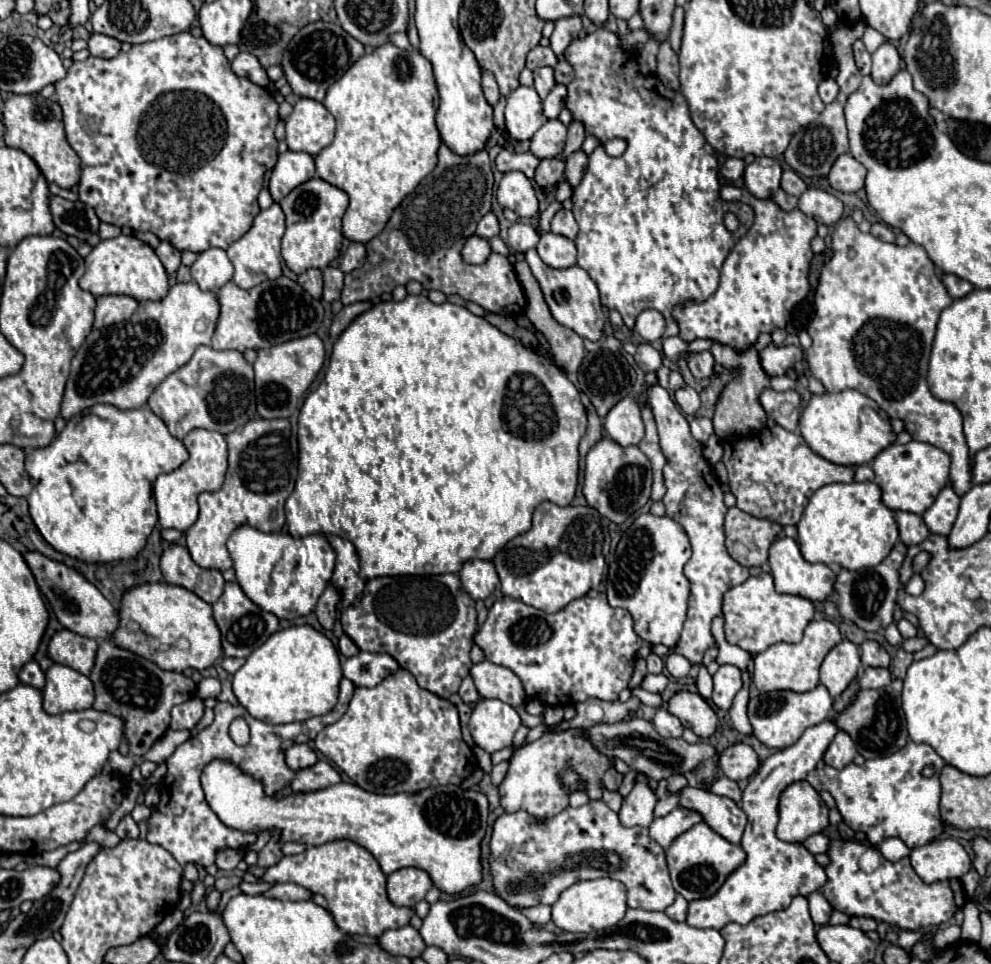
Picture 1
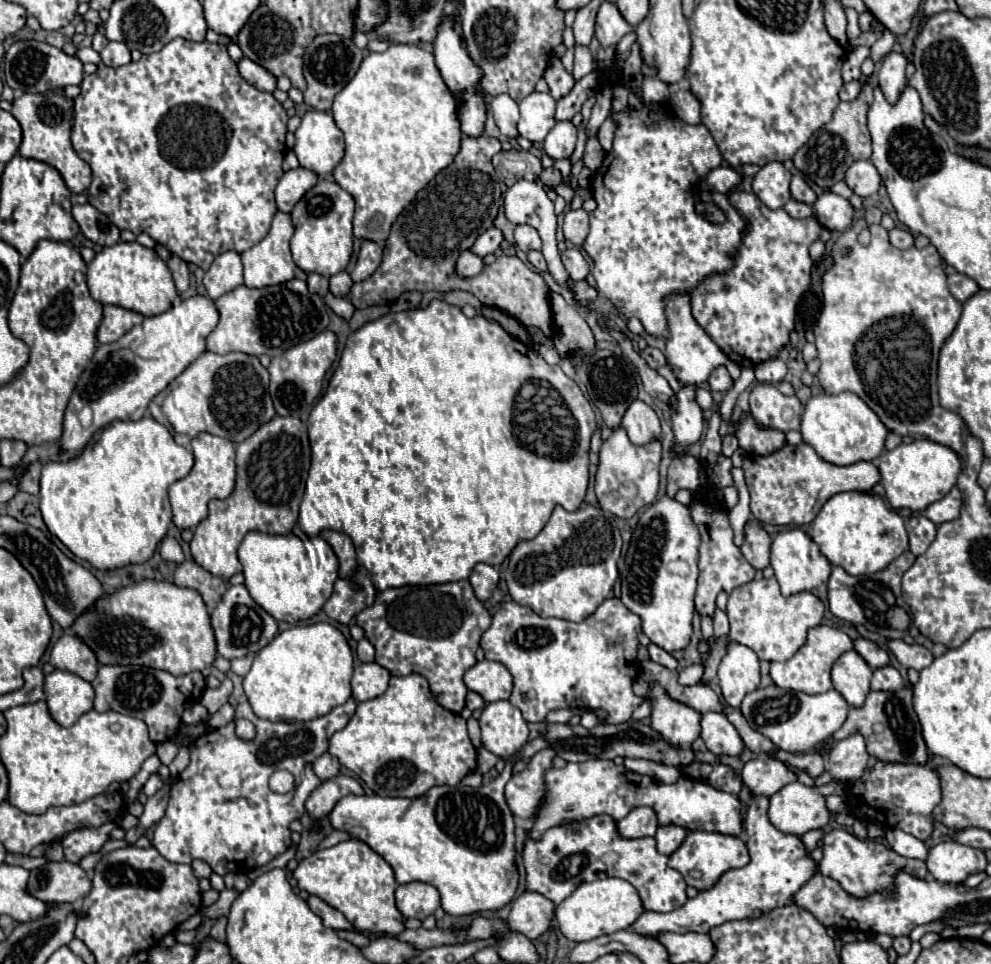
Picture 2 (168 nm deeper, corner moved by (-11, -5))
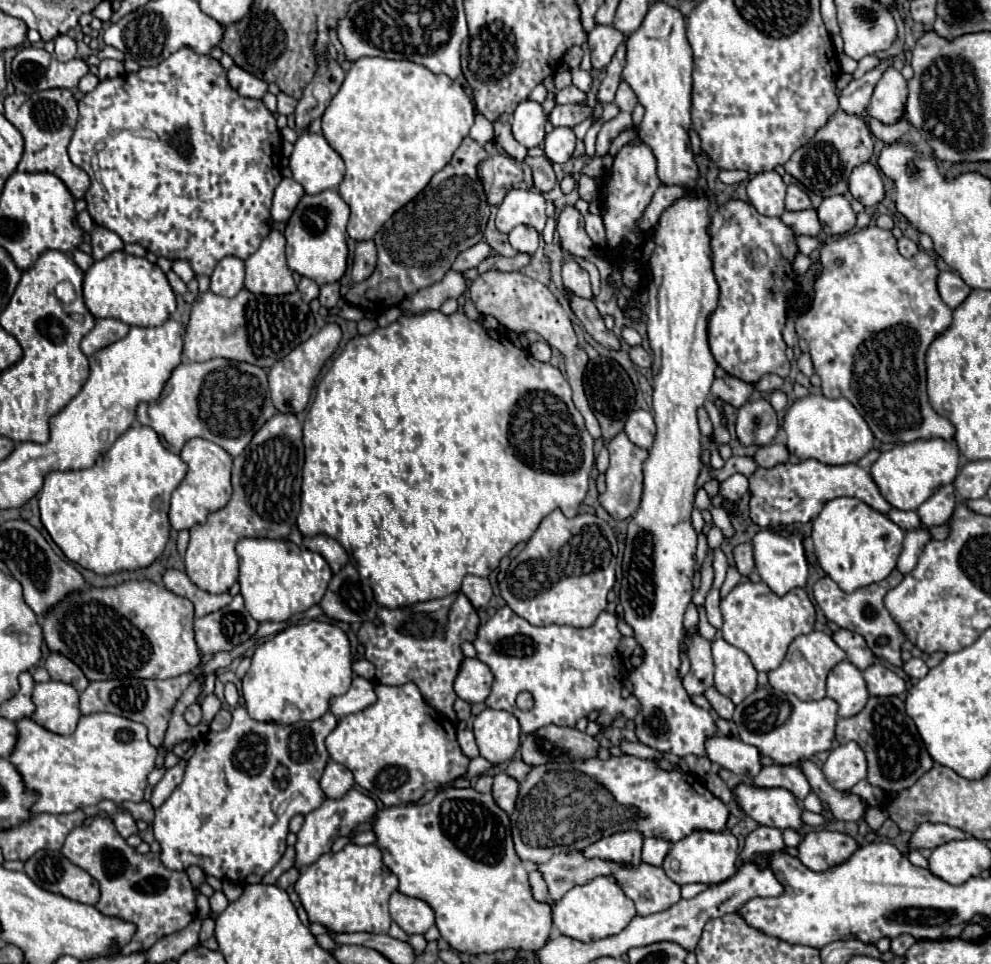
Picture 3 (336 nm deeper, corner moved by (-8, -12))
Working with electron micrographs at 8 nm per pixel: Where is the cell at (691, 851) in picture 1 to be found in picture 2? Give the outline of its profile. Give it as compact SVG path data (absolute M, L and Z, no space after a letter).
M694 831L688 833L684 843L670 855L670 867L680 871L684 881L698 891L710 889L718 877L730 869L744 867L750 861L748 849L740 837L734 835L722 835L722 833L708 833L708 831Z

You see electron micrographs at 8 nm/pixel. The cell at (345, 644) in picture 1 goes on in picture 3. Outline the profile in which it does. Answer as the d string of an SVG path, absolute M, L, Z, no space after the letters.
M357 660L355 664L353 664L353 672L355 674L359 674L359 676L363 676L363 678L369 678L369 680L373 680L373 676L375 676L375 666L369 662L369 660Z

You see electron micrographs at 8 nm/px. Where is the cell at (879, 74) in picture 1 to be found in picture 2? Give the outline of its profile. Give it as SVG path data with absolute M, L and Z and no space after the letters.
M888 53L882 61L878 73L878 87L888 103L896 103L896 99L900 99L902 91L906 89L906 63L908 59L902 53Z

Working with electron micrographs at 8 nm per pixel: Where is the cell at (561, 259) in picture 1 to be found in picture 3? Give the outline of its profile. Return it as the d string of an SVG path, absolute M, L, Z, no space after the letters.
M569 260L563 264L563 284L565 284L565 288L569 288L573 294L577 294L581 298L593 298L589 274L575 260Z

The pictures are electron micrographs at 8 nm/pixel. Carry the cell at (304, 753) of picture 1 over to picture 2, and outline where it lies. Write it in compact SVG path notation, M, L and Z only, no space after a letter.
M324 753L314 761L314 773L322 781L328 781L340 773L340 761L336 757L332 757L330 753Z

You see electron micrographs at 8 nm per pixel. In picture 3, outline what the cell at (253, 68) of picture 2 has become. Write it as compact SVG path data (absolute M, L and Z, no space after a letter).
M231 66L227 72L227 80L229 84L247 98L263 98L263 94L267 92L267 84L263 80L259 80L257 76L245 72L239 66Z

